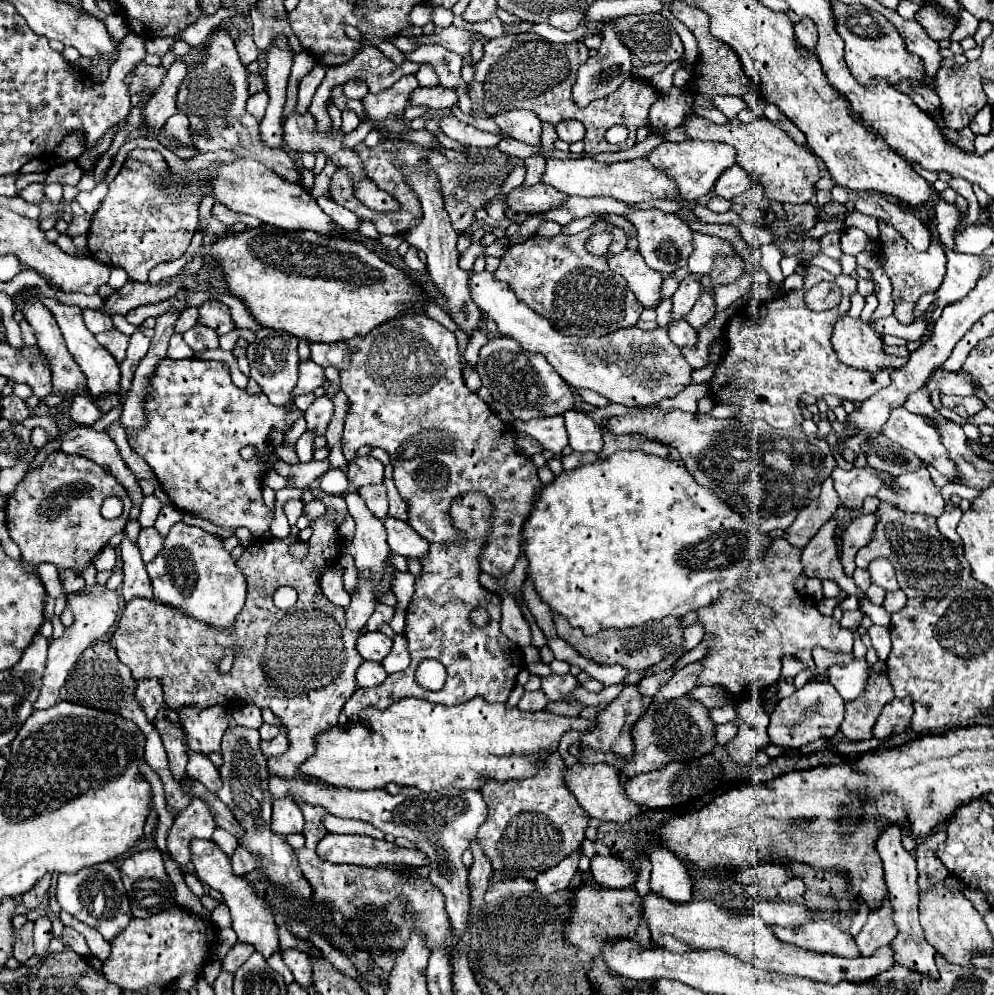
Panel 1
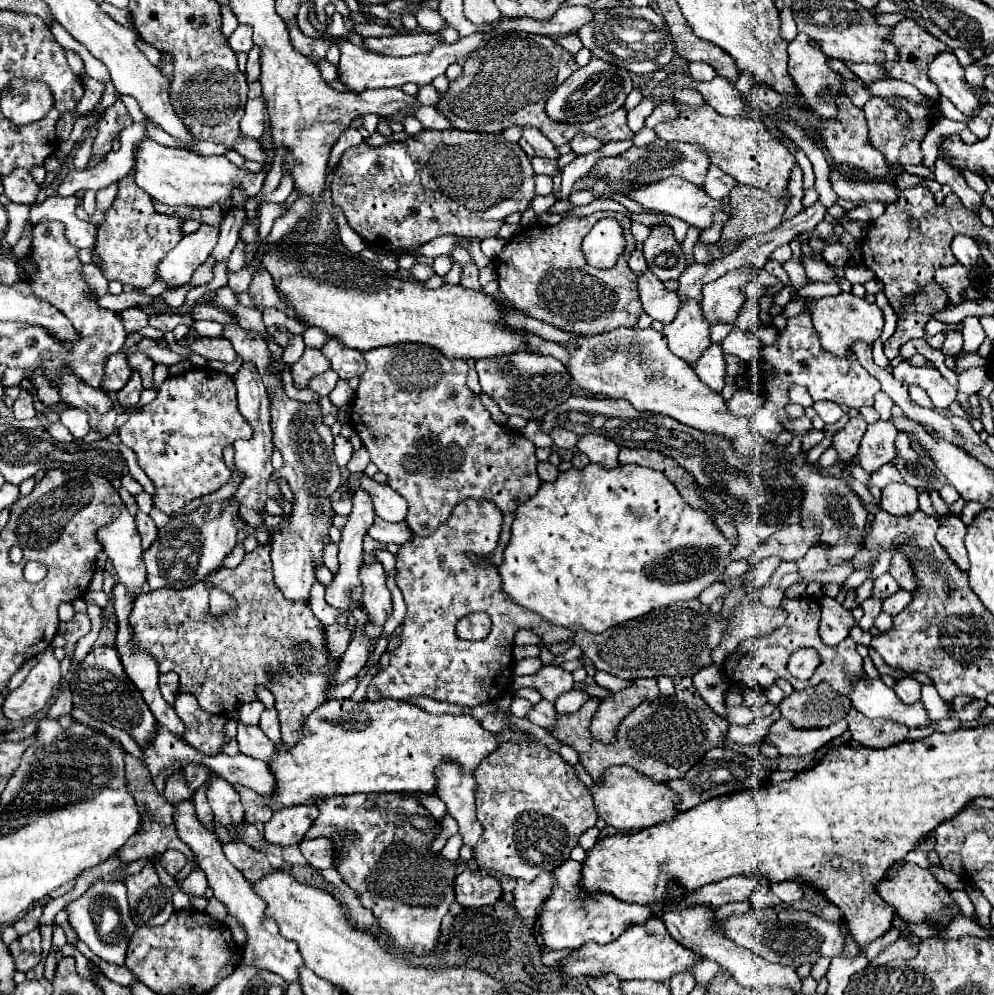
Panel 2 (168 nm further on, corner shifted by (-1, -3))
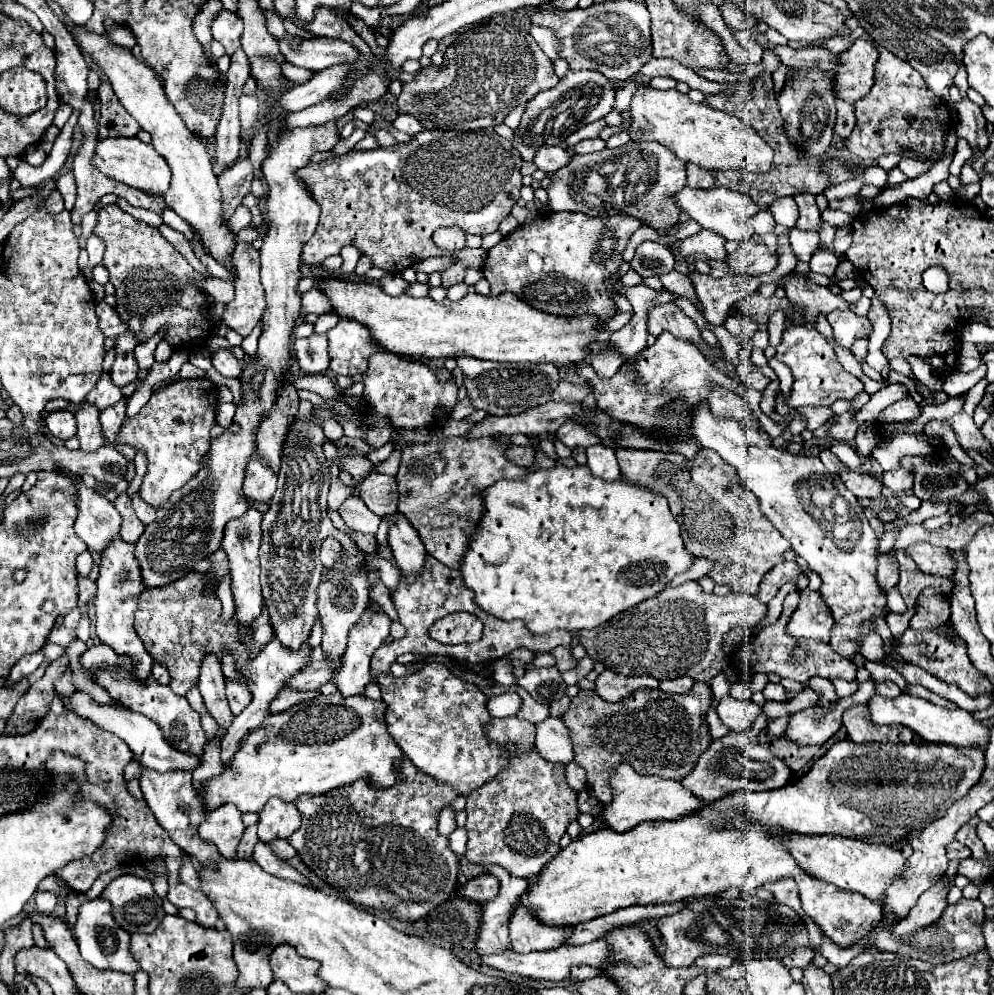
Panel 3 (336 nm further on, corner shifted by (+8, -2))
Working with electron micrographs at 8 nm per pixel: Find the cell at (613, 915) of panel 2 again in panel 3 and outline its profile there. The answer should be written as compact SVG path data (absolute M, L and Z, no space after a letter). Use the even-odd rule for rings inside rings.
M516 908L510 920L512 950L518 954L526 954L532 950L554 950L562 946L562 938L570 934L570 928L540 924L526 908Z

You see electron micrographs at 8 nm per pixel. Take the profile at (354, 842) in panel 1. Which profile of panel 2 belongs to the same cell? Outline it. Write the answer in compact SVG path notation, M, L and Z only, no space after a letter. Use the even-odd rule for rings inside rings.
M327 837L319 839L303 839L299 849L307 863L315 869L335 869L335 841L327 841Z

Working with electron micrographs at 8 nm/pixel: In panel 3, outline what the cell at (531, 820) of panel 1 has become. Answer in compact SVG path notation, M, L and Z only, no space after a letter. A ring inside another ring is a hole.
M516 716L492 718L486 726L486 734L500 746L506 746L510 740L516 742L520 756L512 756L510 768L470 792L466 802L468 846L464 856L480 866L490 862L500 864L512 876L532 880L540 874L544 864L558 854L558 842L566 834L566 826L578 816L576 792L566 784L564 766L546 762L534 750L534 724Z

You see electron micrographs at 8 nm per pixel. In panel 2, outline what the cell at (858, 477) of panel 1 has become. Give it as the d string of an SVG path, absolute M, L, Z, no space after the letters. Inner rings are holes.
M885 463L877 471L871 473L871 483L877 485L879 489L883 489L885 485L889 485L891 481L903 481L903 477L899 475L899 471L891 463Z

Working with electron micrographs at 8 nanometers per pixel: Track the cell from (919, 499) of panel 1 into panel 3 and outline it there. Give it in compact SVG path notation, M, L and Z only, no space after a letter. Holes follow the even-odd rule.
M842 468L840 480L856 498L880 498L882 496L882 484L868 474L858 474L850 468Z

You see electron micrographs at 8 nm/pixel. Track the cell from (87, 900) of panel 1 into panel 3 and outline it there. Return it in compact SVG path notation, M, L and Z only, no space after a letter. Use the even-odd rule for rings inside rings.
M96 898L88 900L80 906L78 922L74 926L74 936L80 946L80 954L86 962L100 970L122 970L126 974L136 974L138 972L138 962L132 960L130 956L130 934L122 930L114 918L112 918L112 908L110 902Z

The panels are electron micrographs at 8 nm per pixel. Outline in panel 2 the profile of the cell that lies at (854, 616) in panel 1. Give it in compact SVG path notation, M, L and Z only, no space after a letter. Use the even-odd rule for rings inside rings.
M821 597L819 605L821 605L821 625L819 625L821 639L827 645L841 643L855 625L853 613L849 609L843 609L843 605L831 597Z

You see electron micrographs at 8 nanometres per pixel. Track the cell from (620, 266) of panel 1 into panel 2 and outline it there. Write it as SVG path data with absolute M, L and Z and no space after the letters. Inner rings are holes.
M641 271L637 275L637 285L645 313L651 315L655 321L671 323L679 309L677 293L667 291L665 285L651 271Z

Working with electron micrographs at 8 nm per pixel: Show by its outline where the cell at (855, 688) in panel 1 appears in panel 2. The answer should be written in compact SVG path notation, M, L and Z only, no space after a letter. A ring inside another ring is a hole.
M855 677L855 681L851 681L849 699L851 705L869 719L891 719L907 727L923 727L931 721L921 701L913 705L903 705L895 691L887 687L881 679Z

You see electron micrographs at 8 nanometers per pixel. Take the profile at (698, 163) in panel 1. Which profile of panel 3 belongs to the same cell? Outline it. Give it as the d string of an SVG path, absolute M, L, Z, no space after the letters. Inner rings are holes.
M628 142L620 148L606 148L602 152L592 152L584 156L572 156L568 166L552 174L552 184L546 188L548 206L558 210L580 210L588 216L618 216L630 214L638 220L644 220L658 234L664 234L670 226L678 224L678 206L674 204L674 192L680 192L686 186L686 164L668 148L656 142Z

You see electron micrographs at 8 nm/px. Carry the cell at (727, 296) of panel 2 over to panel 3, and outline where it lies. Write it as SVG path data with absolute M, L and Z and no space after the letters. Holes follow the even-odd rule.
M754 240L740 242L738 250L728 256L728 264L732 274L768 274L776 268L778 256L766 246Z

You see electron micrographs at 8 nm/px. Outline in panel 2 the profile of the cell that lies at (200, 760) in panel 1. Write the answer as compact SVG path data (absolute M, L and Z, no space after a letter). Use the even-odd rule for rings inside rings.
M213 775L207 781L207 799L215 815L215 827L219 833L219 841L229 843L231 837L225 827L243 823L243 807L235 807L239 805L239 797L233 791L233 787L227 781L223 781L223 777Z

